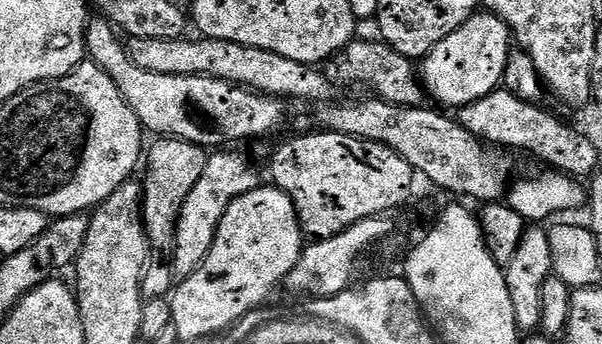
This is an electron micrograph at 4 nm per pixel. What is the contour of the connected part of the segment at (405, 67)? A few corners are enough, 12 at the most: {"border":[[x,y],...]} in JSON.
{"border":[[355,41],[329,78],[366,85],[393,105],[421,106],[415,62],[385,43]]}

